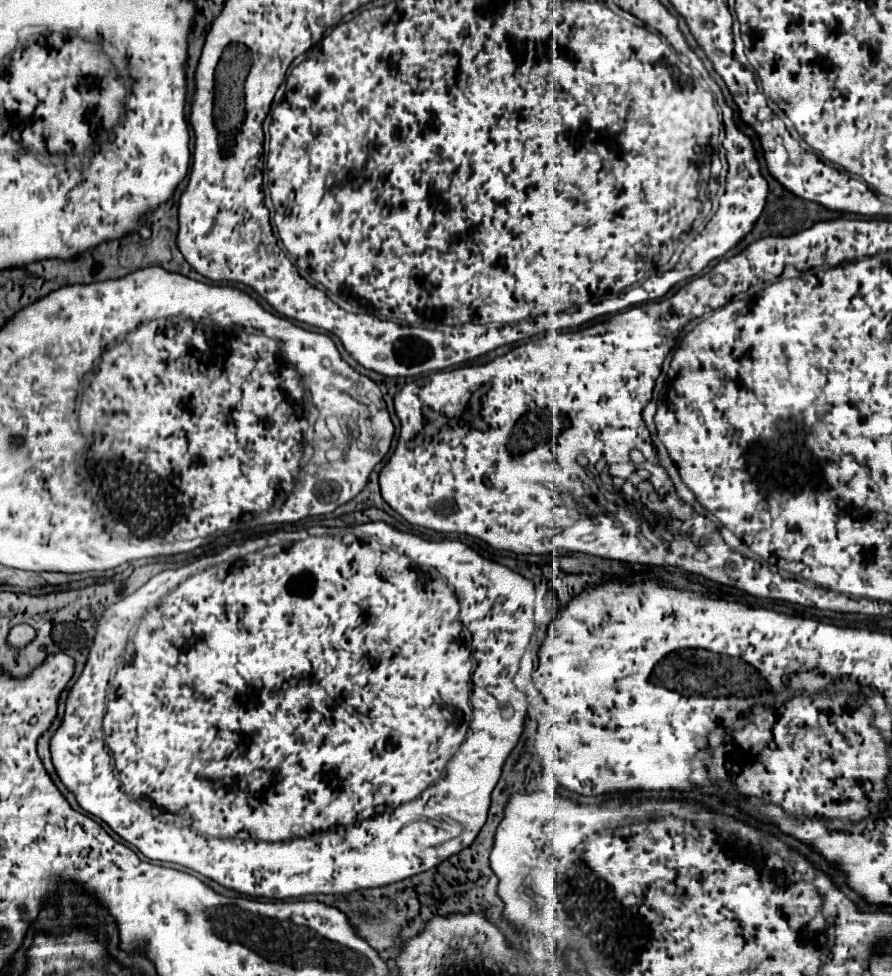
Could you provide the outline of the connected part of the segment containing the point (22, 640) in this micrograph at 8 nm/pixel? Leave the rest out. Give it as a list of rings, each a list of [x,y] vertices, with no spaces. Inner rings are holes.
[[[19,624],[9,632],[9,644],[11,646],[25,646],[33,638],[35,638],[35,630],[27,624]]]

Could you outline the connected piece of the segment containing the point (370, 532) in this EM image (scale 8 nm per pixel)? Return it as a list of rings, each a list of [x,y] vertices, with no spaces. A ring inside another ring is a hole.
[[[367,522],[343,528],[319,526],[299,532],[285,532],[285,544],[261,544],[261,548],[237,552],[233,560],[217,560],[217,556],[227,556],[229,552],[233,552],[233,546],[221,554],[205,556],[187,566],[155,574],[145,586],[111,604],[97,620],[97,636],[93,636],[87,664],[67,694],[61,726],[51,736],[49,746],[57,776],[67,790],[75,794],[79,806],[95,818],[101,818],[115,834],[141,850],[149,860],[179,864],[215,880],[229,890],[237,890],[253,898],[285,900],[307,894],[349,894],[363,888],[385,886],[413,874],[421,874],[467,848],[487,820],[491,790],[501,776],[505,758],[515,748],[523,730],[527,700],[525,694],[513,686],[513,676],[535,626],[533,582],[499,562],[479,556],[459,540],[429,542],[421,536],[399,532],[385,522]],[[389,806],[395,806],[395,816],[381,816]],[[417,818],[439,824],[443,822],[445,842],[425,846],[425,834],[415,834]]]

